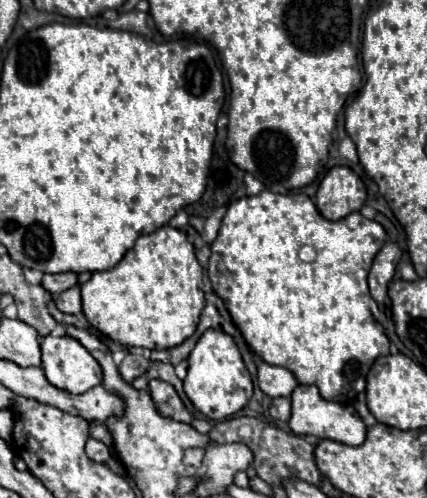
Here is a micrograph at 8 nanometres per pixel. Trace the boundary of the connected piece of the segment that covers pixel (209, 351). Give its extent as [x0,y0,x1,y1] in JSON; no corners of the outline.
[184,330,252,420]

